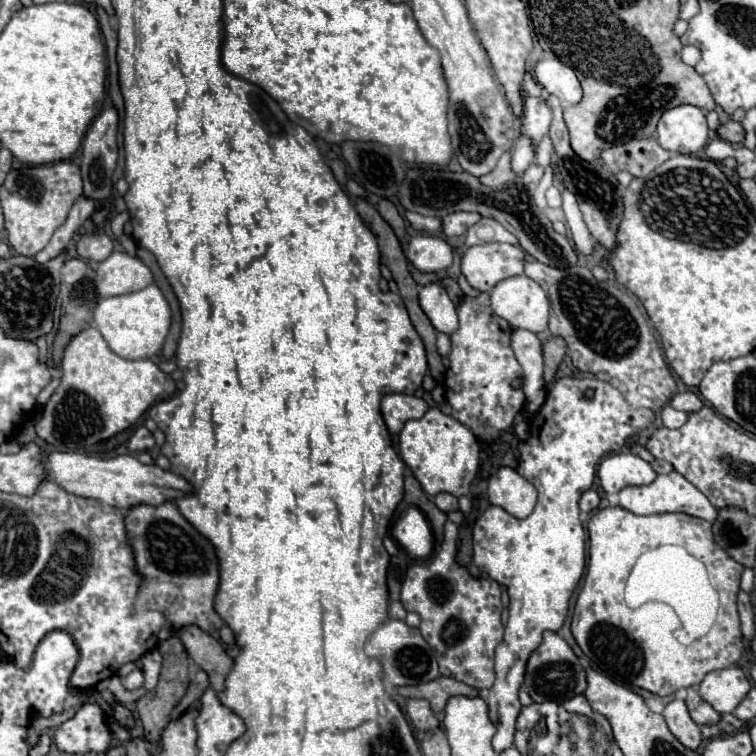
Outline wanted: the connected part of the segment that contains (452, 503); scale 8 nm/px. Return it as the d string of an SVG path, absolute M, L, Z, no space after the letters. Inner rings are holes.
M441 493L435 497L435 505L443 511L443 513L449 513L449 511L457 511L459 505L457 505L457 497L455 495L449 495L449 493Z

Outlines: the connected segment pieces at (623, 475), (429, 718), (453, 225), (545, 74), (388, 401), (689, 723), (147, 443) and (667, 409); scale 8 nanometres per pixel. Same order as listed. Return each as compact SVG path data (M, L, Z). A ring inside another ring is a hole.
M615 453L599 463L597 477L605 493L619 493L627 485L651 483L657 473L647 461L633 453Z
M409 699L407 701L407 715L409 715L413 727L419 731L429 731L433 727L439 727L439 721L433 715L427 699Z
M453 213L453 215L445 215L445 219L441 219L443 223L443 233L447 237L457 237L463 235L467 231L467 227L475 225L481 217L477 213Z
M545 57L535 65L535 79L555 97L559 97L565 103L579 103L583 93L581 93L581 85L579 79L575 75L575 71L561 63L559 59L553 57Z
M391 393L391 395L385 395L381 401L381 415L391 433L399 433L405 421L409 419L421 419L425 411L427 411L427 403L415 395Z
M673 699L671 703L665 705L663 709L663 717L667 721L667 727L671 729L671 733L689 749L697 749L701 745L701 729L699 725L691 719L685 701L681 699Z
M143 425L129 439L129 449L131 451L149 451L153 447L155 447L155 439L153 439L151 431L147 427L143 427Z
M665 405L665 407L661 409L661 421L663 421L665 427L677 429L677 427L681 427L681 425L687 421L687 415L685 415L683 411L673 409L671 405Z

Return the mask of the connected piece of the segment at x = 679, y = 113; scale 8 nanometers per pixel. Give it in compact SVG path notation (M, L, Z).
M693 105L669 109L657 125L657 141L671 153L697 153L709 143L705 111Z

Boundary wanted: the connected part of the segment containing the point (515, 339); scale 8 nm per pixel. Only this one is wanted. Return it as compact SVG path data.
M515 329L511 335L511 345L519 365L543 365L543 345L535 333Z

